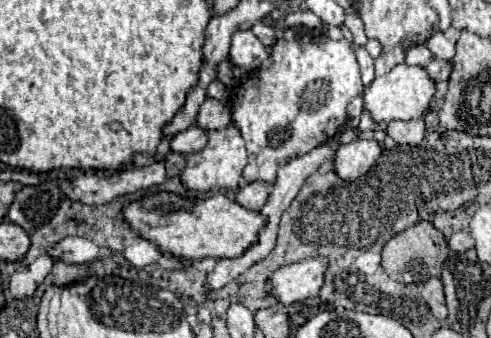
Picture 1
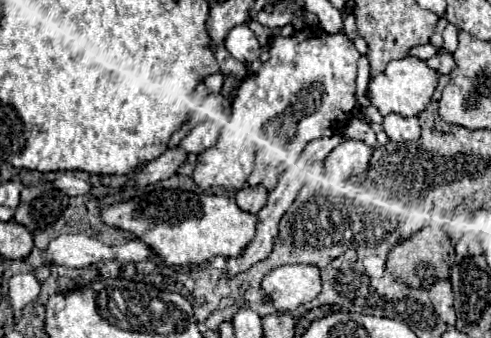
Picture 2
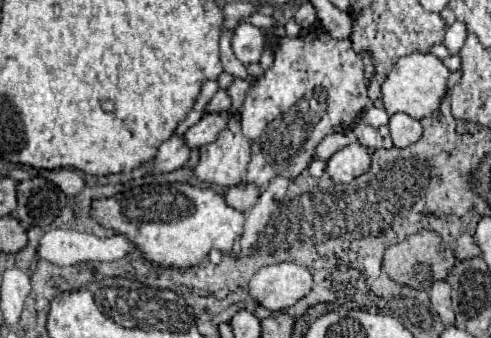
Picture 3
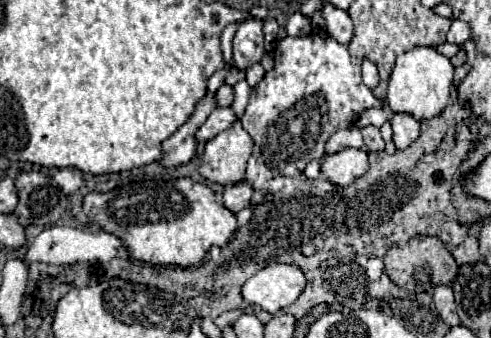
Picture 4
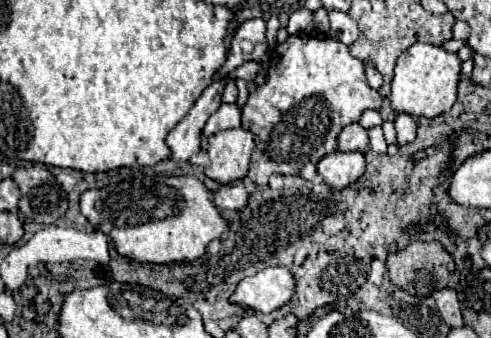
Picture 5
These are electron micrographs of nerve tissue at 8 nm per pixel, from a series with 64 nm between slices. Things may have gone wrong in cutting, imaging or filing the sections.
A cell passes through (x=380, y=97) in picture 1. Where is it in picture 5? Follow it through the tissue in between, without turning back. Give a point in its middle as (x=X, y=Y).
(x=426, y=81)

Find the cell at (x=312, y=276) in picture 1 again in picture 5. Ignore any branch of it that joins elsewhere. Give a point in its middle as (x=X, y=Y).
(x=266, y=291)

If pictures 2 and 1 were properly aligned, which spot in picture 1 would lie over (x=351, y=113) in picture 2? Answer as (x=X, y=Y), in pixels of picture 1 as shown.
(x=355, y=115)

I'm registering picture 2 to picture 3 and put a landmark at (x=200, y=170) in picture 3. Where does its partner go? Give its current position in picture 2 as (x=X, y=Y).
(x=204, y=172)

